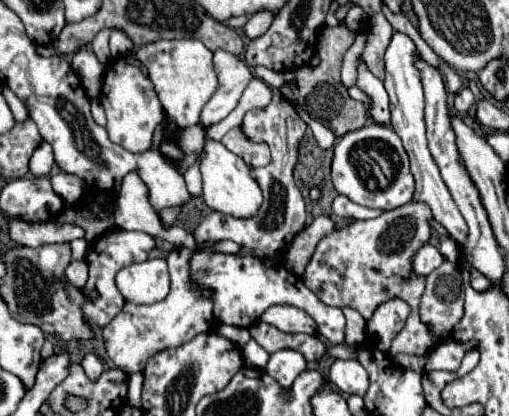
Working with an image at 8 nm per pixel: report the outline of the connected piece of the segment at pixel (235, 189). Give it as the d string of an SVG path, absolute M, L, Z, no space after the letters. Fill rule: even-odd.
M206 140L204 142L204 154L200 160L200 172L202 172L202 196L206 204L212 210L226 212L230 216L254 216L262 204L262 192L258 188L258 182L252 180L250 168L244 164L244 160L230 152L222 142Z

